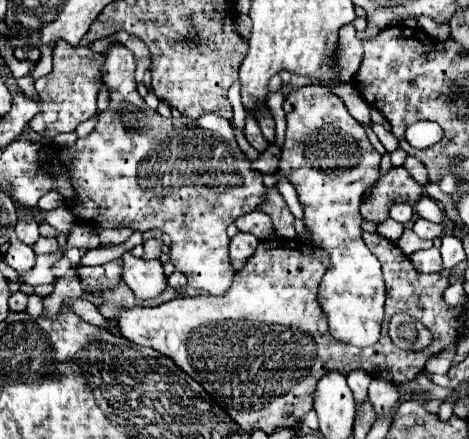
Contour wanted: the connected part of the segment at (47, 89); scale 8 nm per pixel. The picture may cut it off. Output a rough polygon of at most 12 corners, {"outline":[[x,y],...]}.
{"outline":[[58,42],[36,82],[42,138],[96,116],[104,56]]}

